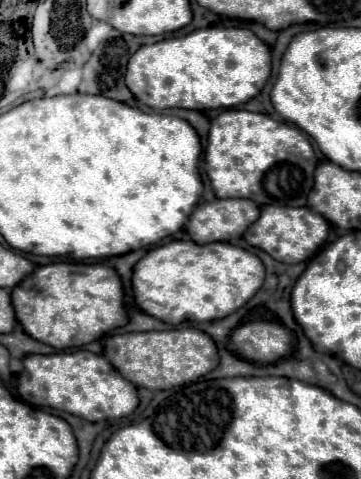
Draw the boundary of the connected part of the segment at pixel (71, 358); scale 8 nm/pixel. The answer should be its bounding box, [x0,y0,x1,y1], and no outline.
[17,351,139,423]

